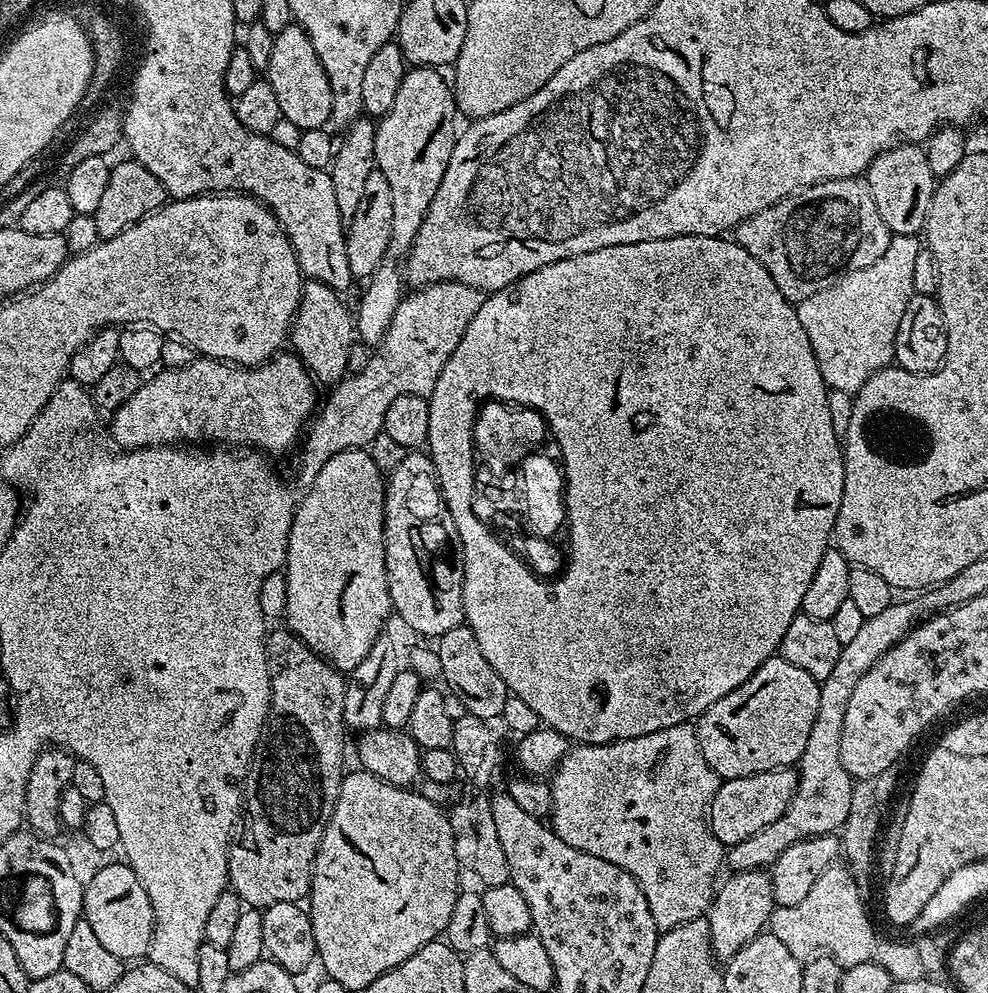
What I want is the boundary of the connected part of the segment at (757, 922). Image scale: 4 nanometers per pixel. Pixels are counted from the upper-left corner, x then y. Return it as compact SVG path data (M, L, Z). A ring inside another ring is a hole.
M767 871L732 872L729 880L717 887L712 906L706 913L710 926L712 950L721 961L726 962L743 944L768 928L768 920L776 907L772 893L772 877Z

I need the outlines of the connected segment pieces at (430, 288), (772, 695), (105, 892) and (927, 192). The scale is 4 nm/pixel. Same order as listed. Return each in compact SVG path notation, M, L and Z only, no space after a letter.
M443 280L441 284L428 284L409 291L403 297L386 330L382 343L375 345L372 357L361 372L345 375L331 389L328 401L319 405L302 436L304 464L309 470L320 468L334 454L347 448L367 449L372 439L383 429L386 410L394 398L402 394L431 396L442 366L454 354L454 346L462 342L470 318L478 314L485 293L456 280Z
M779 654L772 656L742 686L730 690L726 698L718 698L695 721L702 758L710 762L721 781L793 767L806 750L818 714L819 693L819 680L798 666L790 666Z
M127 862L119 863L102 865L89 880L86 880L82 919L90 922L95 936L106 950L110 950L110 954L114 954L114 958L136 962L147 957L156 933L154 906L138 874L134 874Z
M897 142L888 151L878 153L868 167L866 179L870 194L874 194L874 206L878 206L878 214L882 214L882 222L886 222L893 236L923 233L938 177L930 170L930 162L926 162L924 148L919 143Z

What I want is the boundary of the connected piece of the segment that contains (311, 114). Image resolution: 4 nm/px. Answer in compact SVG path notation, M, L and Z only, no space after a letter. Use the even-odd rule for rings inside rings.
M291 22L275 33L274 51L270 54L266 79L270 86L274 86L278 110L283 119L294 122L294 126L302 130L323 128L328 124L332 109L330 82L326 78L326 70L322 70L322 62L318 62L318 54L314 54L314 46L306 30L299 24Z

